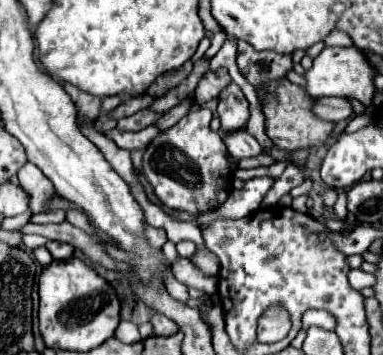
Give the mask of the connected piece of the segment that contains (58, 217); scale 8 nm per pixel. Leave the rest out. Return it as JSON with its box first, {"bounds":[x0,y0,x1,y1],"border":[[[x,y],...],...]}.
{"bounds":[30,209,66,223],"border":[[[56,209],[56,211],[48,211],[48,213],[38,213],[38,215],[32,215],[30,221],[32,223],[62,223],[66,219],[64,211],[62,209]]]}

